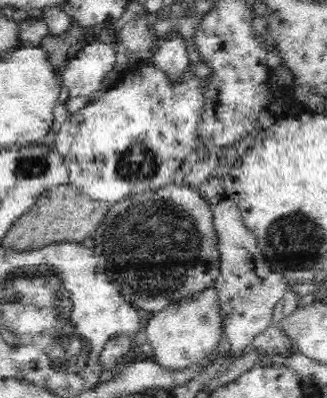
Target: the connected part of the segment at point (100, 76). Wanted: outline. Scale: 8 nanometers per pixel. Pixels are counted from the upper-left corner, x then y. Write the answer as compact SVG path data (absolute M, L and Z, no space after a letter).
M103 42L83 46L60 70L68 97L87 97L99 90L115 67L117 53L118 47Z

